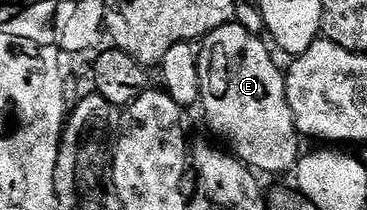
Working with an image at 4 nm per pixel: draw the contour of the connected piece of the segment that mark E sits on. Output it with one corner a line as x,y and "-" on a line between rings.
238,21
217,28
202,39
199,50
199,102
207,113
207,122
219,138
228,142
230,153
252,171
264,170
267,174
283,174
294,171
300,157
301,135
295,129
295,117
287,99
287,80
284,71
267,51
268,43
250,34

